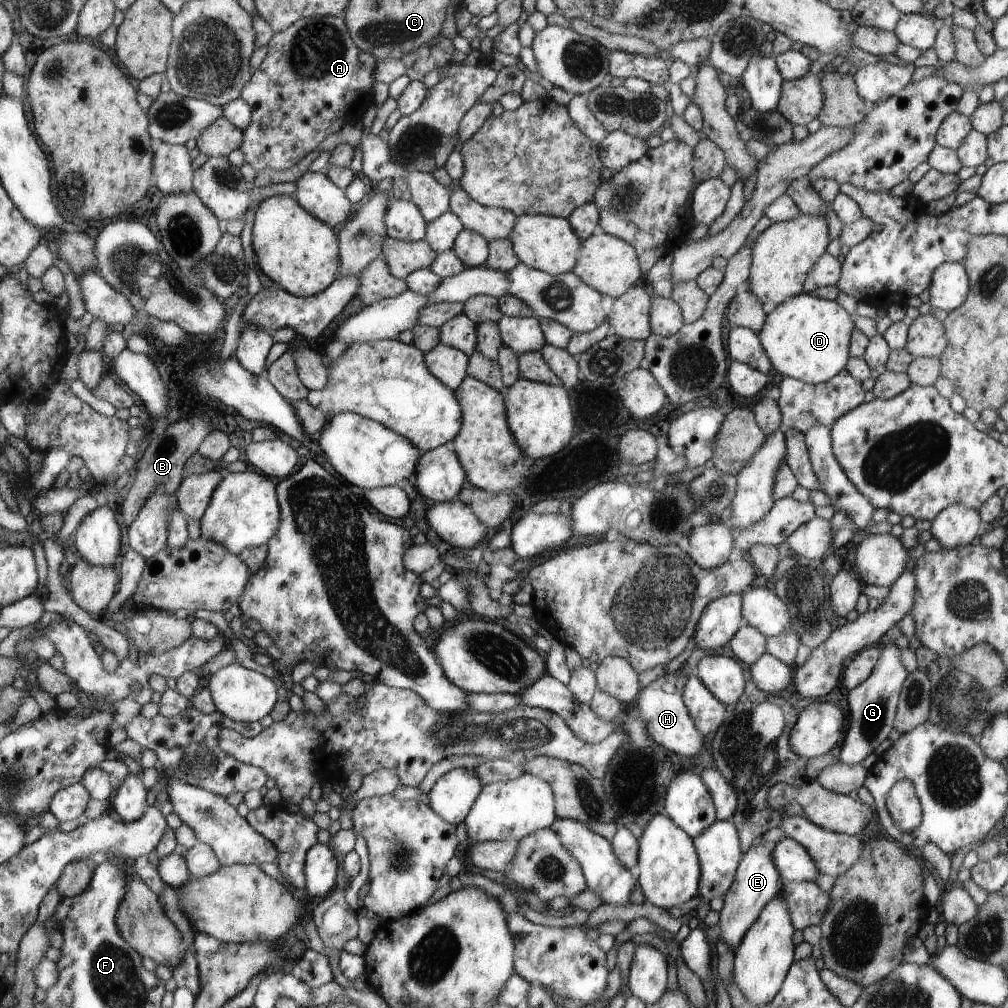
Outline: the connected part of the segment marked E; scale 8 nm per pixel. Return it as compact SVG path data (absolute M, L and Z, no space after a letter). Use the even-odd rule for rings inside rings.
M760 838L756 839L748 852L743 854L734 886L723 896L724 904L719 912L718 934L722 938L720 942L726 944L728 948L732 948L734 952L739 947L743 936L750 930L751 924L756 922L756 919L762 914L763 908L778 896L778 892L782 888L782 878L773 862L774 844L769 842L762 844Z

